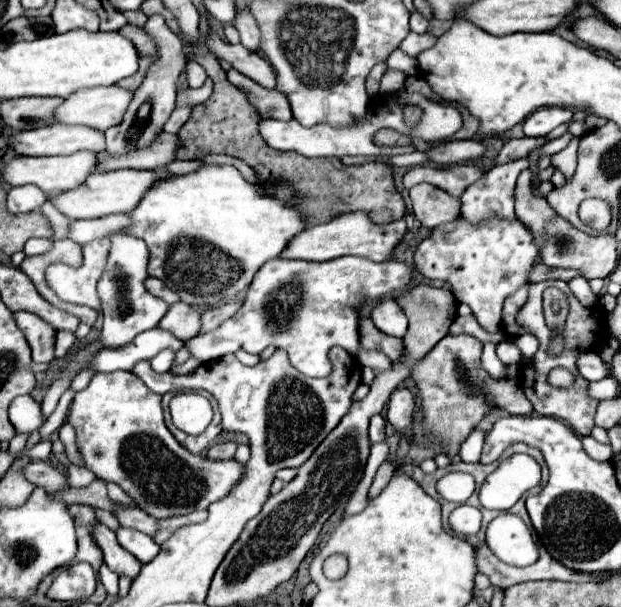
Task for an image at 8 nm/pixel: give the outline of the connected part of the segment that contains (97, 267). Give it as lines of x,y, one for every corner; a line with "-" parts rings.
107,234
103,238
97,238
97,240
91,240
89,244
83,246
83,264
80,268
71,268
69,264
63,264
63,262
55,262
51,266
47,266
45,270
45,280
47,280
47,286
65,302
71,302
71,304
85,305
93,310
101,310
101,302
99,302
99,296
97,293
97,282
99,278
103,276
105,272
105,264
107,264
107,256
109,256
109,248
111,248
111,236
113,234

